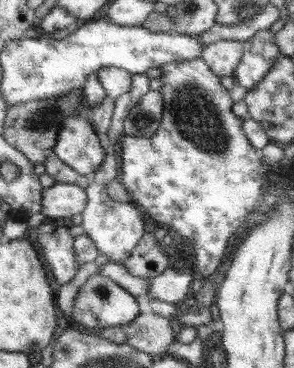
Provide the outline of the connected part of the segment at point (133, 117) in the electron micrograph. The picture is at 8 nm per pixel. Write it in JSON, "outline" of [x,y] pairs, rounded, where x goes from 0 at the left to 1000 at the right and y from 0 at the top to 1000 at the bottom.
{"outline":[[[507,245],[490,255],[422,326],[425,370],[514,375],[527,367],[554,315],[554,269],[548,247]]]}

